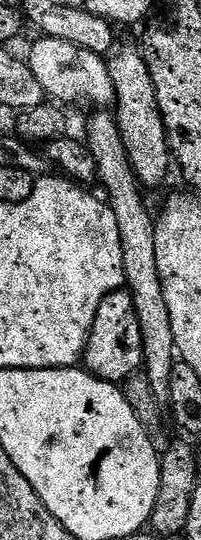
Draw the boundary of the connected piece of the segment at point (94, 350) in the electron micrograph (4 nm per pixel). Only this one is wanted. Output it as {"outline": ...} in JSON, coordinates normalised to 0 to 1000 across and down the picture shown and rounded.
{"outline":[[[607,533],[552,541],[493,563],[493,578],[473,578],[473,593],[453,600],[453,615],[413,657],[418,683],[473,698],[507,700],[517,707],[602,711],[617,709],[617,700],[642,700],[677,685],[687,691],[706,683],[716,667],[711,615],[692,615],[692,585],[672,585],[672,556],[642,544],[637,535]]]}

